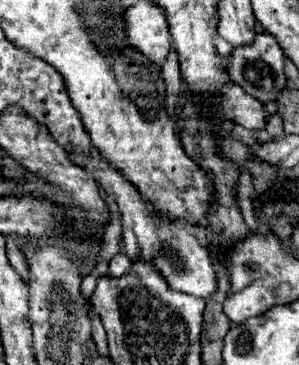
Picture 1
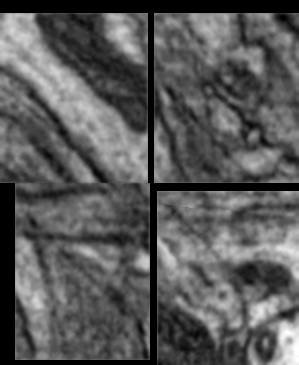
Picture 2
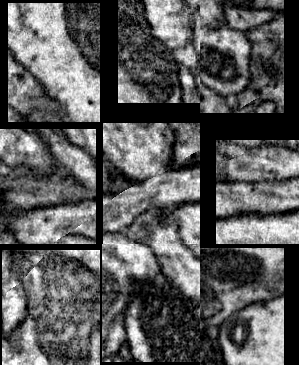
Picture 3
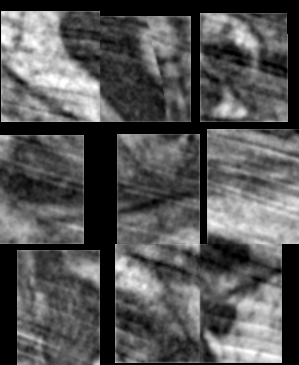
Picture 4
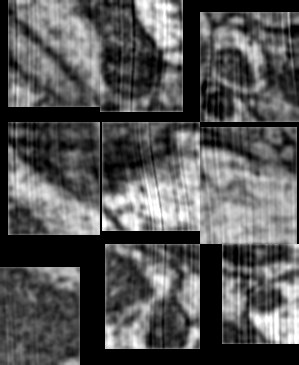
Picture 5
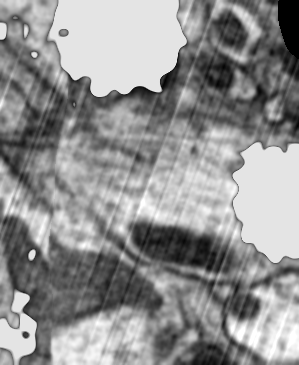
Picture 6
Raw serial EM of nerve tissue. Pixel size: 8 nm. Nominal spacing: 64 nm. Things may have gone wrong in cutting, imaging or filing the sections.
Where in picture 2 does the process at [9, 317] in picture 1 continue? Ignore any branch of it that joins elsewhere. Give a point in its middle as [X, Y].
[24, 274]

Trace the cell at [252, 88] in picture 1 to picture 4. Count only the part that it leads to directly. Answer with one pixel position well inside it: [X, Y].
[231, 50]

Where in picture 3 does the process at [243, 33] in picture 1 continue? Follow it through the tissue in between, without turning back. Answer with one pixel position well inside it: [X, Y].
[200, 4]

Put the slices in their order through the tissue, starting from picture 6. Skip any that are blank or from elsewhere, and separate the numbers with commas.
6, 5, 4, 3, 2, 1

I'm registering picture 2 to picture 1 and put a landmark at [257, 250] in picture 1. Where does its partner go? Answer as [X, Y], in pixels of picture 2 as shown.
[282, 256]

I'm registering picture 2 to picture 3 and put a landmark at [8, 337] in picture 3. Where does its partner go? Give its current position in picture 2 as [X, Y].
[29, 334]

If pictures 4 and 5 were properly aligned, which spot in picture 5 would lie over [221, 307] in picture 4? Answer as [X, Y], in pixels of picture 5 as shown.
[266, 292]

